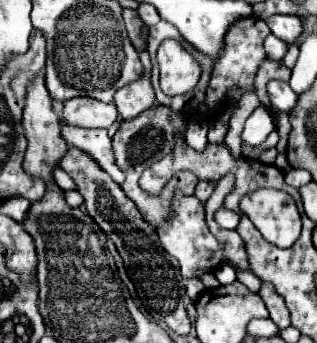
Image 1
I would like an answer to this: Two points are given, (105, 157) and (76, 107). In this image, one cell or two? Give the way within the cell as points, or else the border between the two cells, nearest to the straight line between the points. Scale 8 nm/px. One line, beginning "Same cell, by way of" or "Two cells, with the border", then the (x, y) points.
Two cells, with the border (62, 124), (68, 124), (72, 127), (79, 127), (84, 129), (107, 129)

